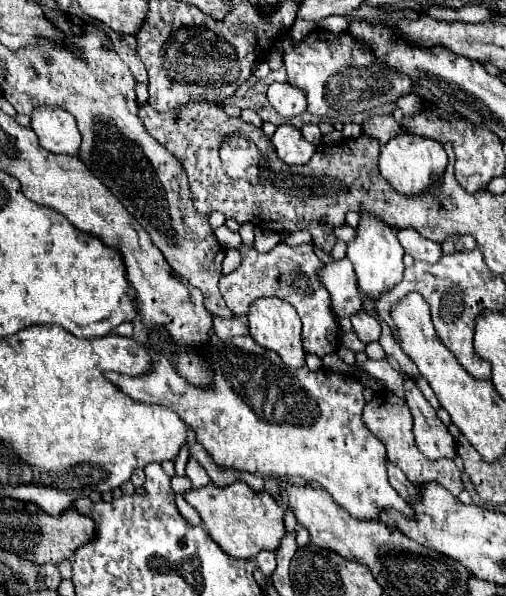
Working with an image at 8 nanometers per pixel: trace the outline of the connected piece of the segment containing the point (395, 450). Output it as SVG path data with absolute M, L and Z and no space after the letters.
M374 394L374 400L364 406L364 422L366 422L368 430L376 438L380 438L382 444L386 446L388 460L392 464L396 464L410 482L416 482L416 484L438 482L446 490L450 490L454 496L458 496L464 490L462 480L460 480L460 470L452 459L428 460L428 458L424 458L424 454L420 454L416 440L414 440L414 432L412 432L414 420L412 420L412 414L410 414L404 398L398 398L394 394Z

